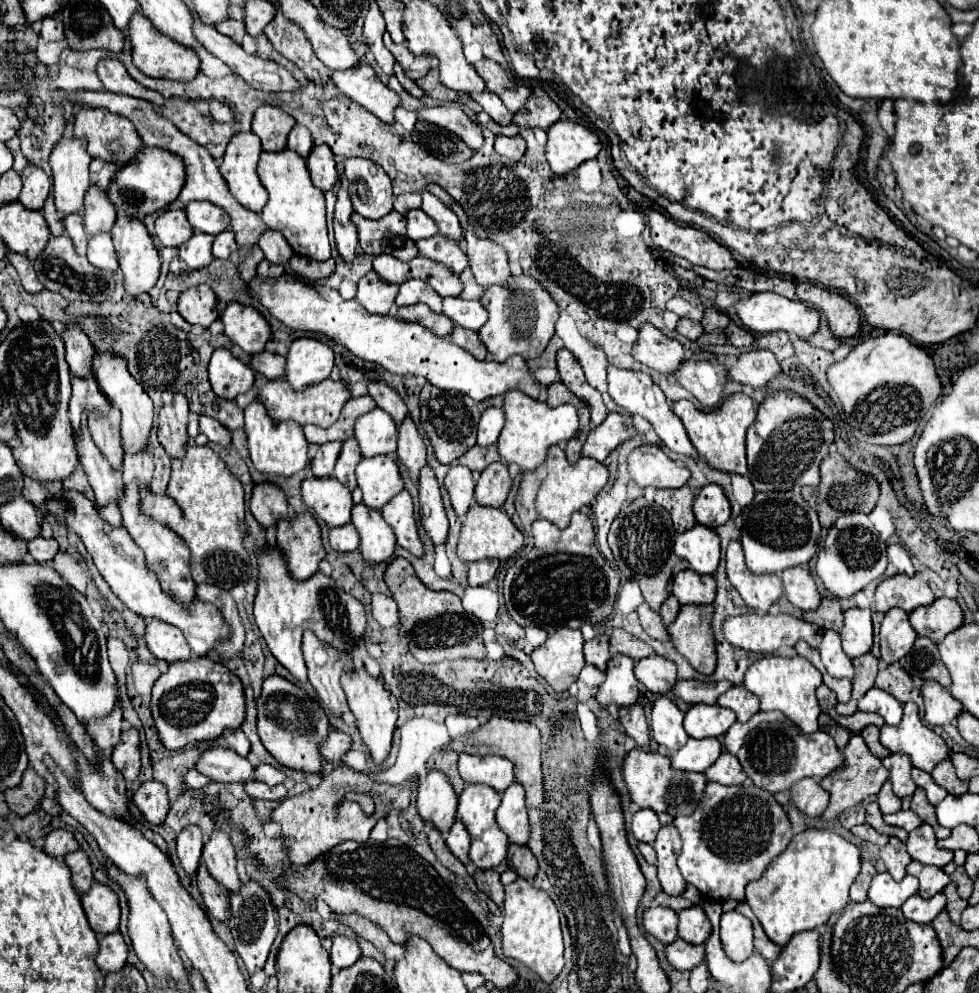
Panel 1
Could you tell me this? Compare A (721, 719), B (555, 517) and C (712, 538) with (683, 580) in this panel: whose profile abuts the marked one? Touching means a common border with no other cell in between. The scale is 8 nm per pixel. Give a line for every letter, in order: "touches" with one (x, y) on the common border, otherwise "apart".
A: apart
B: apart
C: touches (699, 572)

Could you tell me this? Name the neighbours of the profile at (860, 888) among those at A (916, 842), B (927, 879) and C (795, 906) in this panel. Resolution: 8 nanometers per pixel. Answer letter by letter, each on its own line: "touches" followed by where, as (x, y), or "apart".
A: apart
B: apart
C: touches (854, 880)

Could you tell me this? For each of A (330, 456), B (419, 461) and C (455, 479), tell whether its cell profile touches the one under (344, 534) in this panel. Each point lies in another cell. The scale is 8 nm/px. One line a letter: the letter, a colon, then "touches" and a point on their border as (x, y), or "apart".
A: apart
B: apart
C: apart

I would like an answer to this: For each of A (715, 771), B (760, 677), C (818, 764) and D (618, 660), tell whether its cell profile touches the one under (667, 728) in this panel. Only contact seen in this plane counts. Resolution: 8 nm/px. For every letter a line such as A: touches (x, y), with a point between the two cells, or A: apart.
A: apart
B: apart
C: apart
D: apart

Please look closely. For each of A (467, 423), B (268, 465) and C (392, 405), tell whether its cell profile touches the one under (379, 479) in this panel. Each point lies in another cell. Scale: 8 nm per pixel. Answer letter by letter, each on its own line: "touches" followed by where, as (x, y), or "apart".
A: apart
B: apart
C: apart

